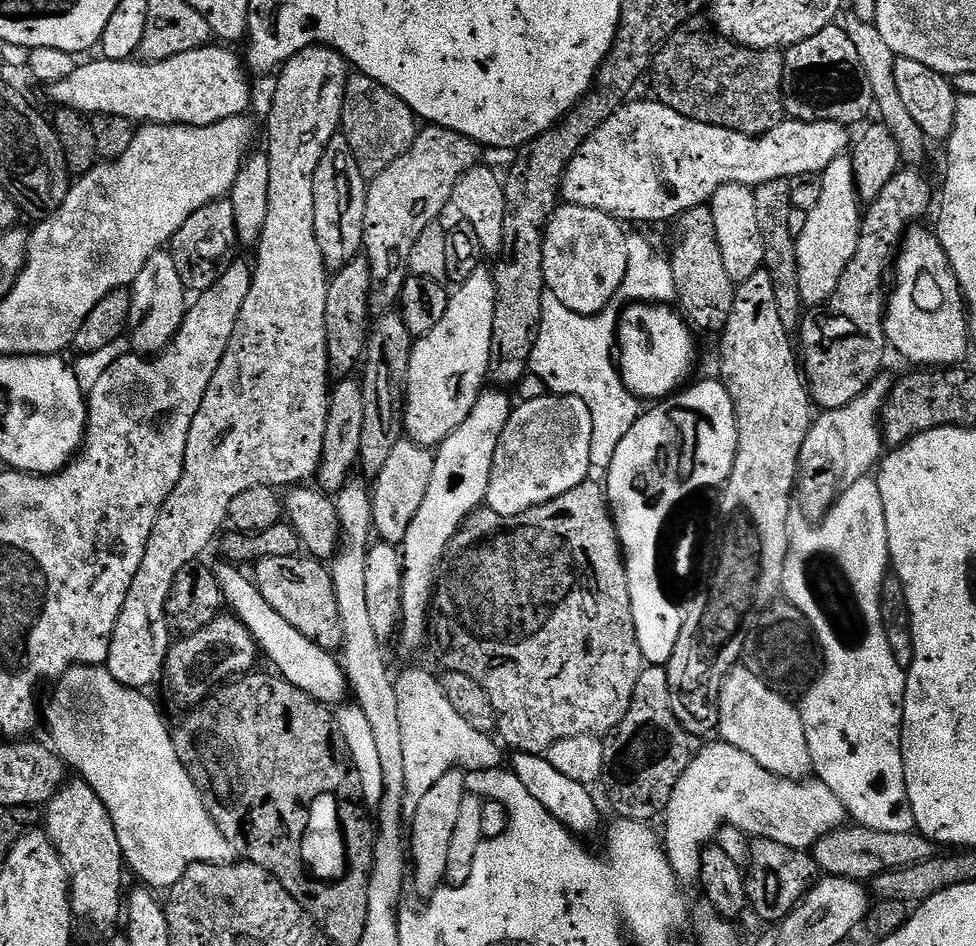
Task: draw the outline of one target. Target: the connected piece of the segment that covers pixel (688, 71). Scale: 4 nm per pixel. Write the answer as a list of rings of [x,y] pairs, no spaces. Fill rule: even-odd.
[[[681,30],[671,36],[668,43],[656,53],[650,65],[650,80],[655,99],[678,110],[691,120],[713,124],[741,132],[747,136],[760,136],[774,130],[785,119],[784,111],[784,57],[779,51],[759,52],[757,48],[741,48],[715,31],[688,32]]]

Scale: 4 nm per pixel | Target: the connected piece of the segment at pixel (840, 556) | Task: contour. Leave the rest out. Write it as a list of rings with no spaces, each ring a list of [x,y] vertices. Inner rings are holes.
[[[865,478],[854,482],[854,486],[841,491],[840,496],[840,508],[836,508],[836,512],[832,512],[832,516],[828,516],[828,524],[824,524],[824,528],[820,528],[820,532],[812,532],[812,536],[808,536],[808,532],[796,532],[796,536],[788,533],[790,551],[788,553],[788,560],[784,563],[782,596],[787,603],[793,604],[803,616],[808,617],[812,624],[812,630],[816,634],[817,641],[822,649],[822,660],[824,663],[816,683],[803,696],[799,697],[798,707],[800,709],[800,717],[804,723],[804,729],[806,730],[806,742],[810,746],[815,775],[825,782],[844,780],[845,788],[842,788],[842,792],[845,797],[861,796],[864,799],[863,827],[873,828],[886,834],[906,834],[907,832],[916,831],[914,810],[910,806],[908,795],[906,794],[906,774],[904,773],[902,742],[900,741],[902,726],[904,725],[904,691],[906,690],[908,674],[905,668],[898,666],[898,658],[894,658],[894,650],[890,650],[890,642],[886,638],[884,619],[882,618],[881,598],[884,594],[884,582],[890,575],[888,538],[886,536],[886,510],[882,510],[882,494],[880,493],[879,483],[872,478]],[[808,552],[832,552],[832,556],[836,556],[836,560],[840,560],[840,566],[838,566],[840,568],[838,570],[838,586],[821,588],[817,593],[808,588],[805,584],[804,563],[802,563],[804,556],[808,556]]]

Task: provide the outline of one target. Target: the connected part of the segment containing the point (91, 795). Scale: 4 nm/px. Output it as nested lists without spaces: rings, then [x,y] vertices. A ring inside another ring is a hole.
[[[79,778],[72,779],[65,781],[56,792],[54,799],[48,802],[44,830],[68,867],[73,915],[96,928],[108,928],[117,920],[119,914],[120,917],[122,914],[124,906],[122,870],[125,869],[126,861],[121,853],[121,843],[118,842],[116,827],[105,804],[88,783]]]

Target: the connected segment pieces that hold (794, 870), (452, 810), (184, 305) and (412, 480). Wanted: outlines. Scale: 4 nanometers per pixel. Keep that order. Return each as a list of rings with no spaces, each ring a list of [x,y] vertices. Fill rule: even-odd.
[[[753,839],[750,862],[746,869],[751,911],[756,911],[765,920],[765,925],[779,924],[781,920],[785,920],[789,912],[797,908],[817,876],[815,859],[807,851],[782,846],[782,842]]]
[[[455,770],[443,775],[427,791],[426,796],[414,805],[416,813],[412,816],[412,824],[410,820],[410,864],[414,869],[414,876],[416,872],[416,892],[423,898],[430,898],[445,883],[450,862],[450,841],[465,794],[465,773]]]
[[[171,251],[155,252],[142,266],[142,274],[130,285],[132,305],[130,306],[127,335],[132,342],[132,352],[149,358],[160,355],[178,334],[190,303],[182,278],[174,266]]]
[[[401,438],[398,446],[394,446],[386,466],[382,468],[382,474],[374,477],[374,483],[370,488],[372,527],[375,535],[383,543],[403,545],[410,524],[414,522],[414,516],[418,514],[418,508],[426,498],[426,490],[430,490],[430,478],[434,474],[435,461],[436,457],[429,449],[423,448],[421,444],[416,444],[410,439]]]

